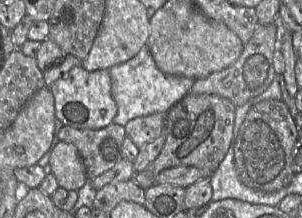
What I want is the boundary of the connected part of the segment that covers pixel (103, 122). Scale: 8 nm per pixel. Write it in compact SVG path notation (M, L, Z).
M77 65L64 73L49 89L54 97L55 116L64 125L96 130L113 123L117 105L111 94L109 69L87 71L82 65Z

